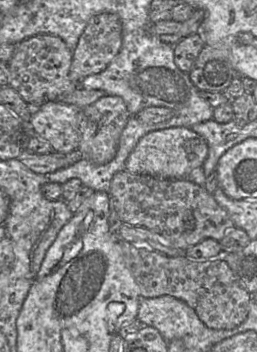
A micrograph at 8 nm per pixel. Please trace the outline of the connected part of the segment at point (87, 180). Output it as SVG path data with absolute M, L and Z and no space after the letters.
M117 152L114 159L104 165L96 165L83 158L73 165L48 174L47 181L62 185L70 179L79 179L83 186L94 191L109 193L113 176L120 171L126 170L126 160L129 155L129 153L121 155L121 153Z

